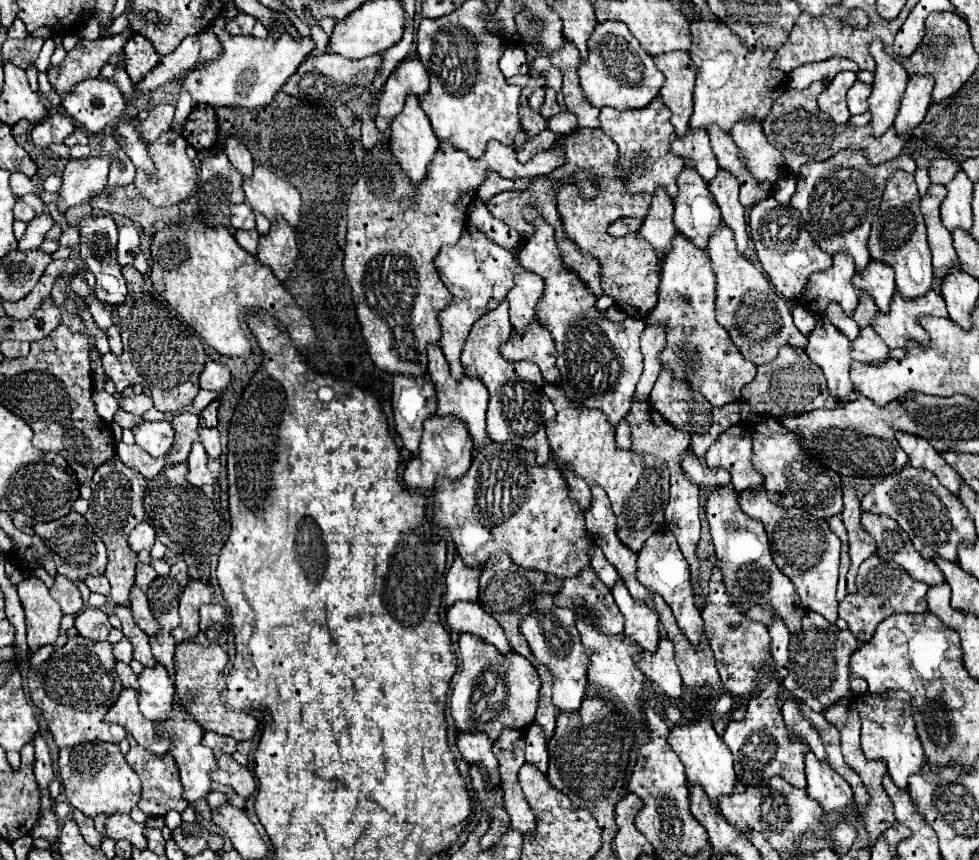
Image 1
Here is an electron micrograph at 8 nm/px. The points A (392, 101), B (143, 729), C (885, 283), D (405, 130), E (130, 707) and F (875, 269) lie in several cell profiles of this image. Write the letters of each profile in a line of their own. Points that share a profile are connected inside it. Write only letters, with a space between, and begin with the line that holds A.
A
B E
C F
D

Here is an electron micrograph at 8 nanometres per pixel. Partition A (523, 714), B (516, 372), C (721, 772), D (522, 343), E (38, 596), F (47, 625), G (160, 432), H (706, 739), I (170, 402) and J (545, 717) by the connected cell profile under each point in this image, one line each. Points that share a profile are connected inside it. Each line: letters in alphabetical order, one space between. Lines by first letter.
A
B
C H
D
E F
G
I
J

